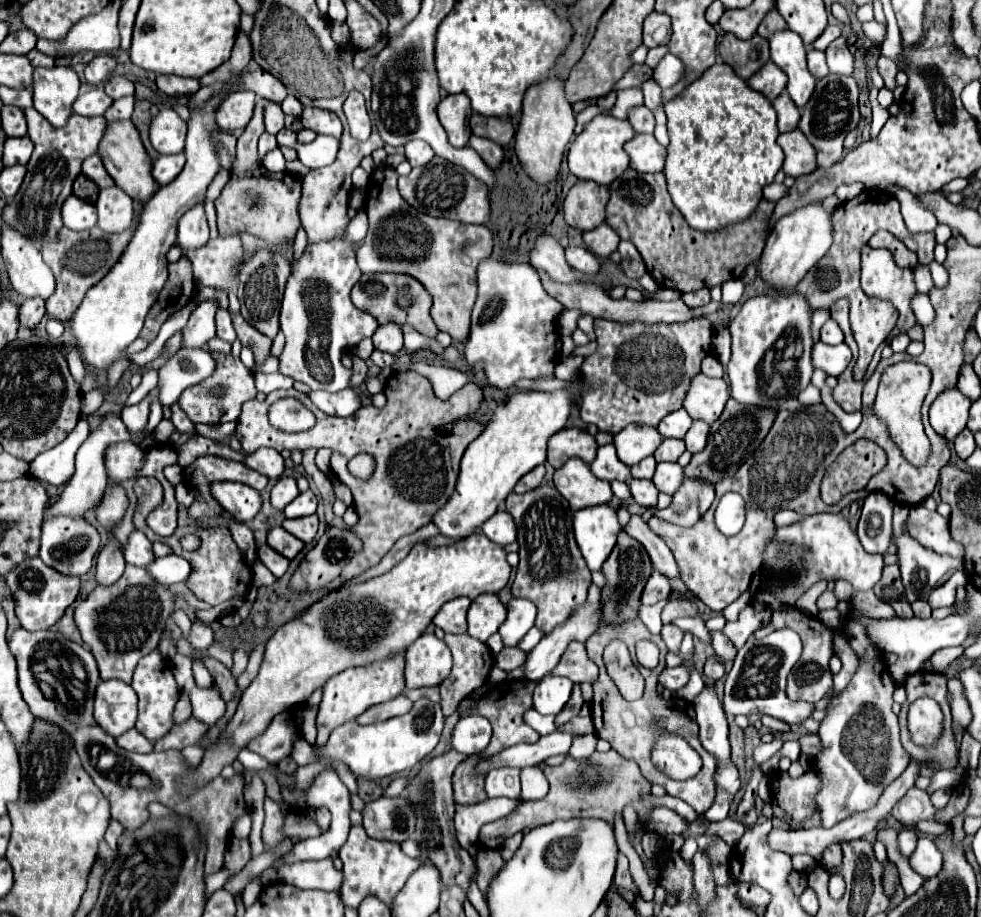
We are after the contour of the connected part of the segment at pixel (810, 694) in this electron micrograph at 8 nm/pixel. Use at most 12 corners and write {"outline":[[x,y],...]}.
{"outline":[[800,609],[774,610],[756,639],[794,629],[804,645],[786,695],[820,701],[832,689],[834,631]]}

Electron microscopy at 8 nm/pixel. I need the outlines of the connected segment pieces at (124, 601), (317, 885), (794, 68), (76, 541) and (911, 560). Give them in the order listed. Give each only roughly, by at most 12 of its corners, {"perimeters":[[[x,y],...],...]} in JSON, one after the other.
{"perimeters":[[[126,565],[78,601],[100,679],[132,683],[174,595]],[[328,858],[284,865],[294,887],[336,891],[342,871]],[[790,29],[774,33],[772,61],[802,109],[816,87],[806,47]],[[48,517],[40,559],[62,575],[90,571],[100,533],[84,517]],[[908,505],[894,507],[894,543],[904,595],[926,599],[962,563],[906,533]]]}

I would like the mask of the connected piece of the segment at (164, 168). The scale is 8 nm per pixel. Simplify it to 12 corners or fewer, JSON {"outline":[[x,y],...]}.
{"outline":[[184,153],[162,155],[152,175],[168,185],[184,169]]}

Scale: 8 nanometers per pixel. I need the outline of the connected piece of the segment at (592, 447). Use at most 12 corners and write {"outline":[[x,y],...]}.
{"outline":[[576,427],[554,433],[548,463],[562,467],[572,457],[592,463],[596,439]]}

